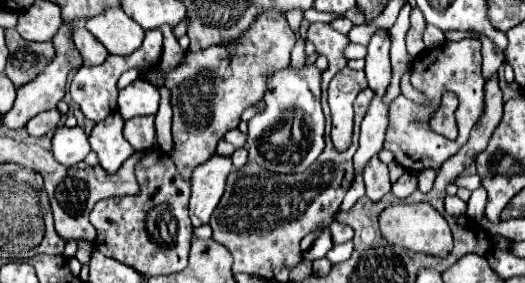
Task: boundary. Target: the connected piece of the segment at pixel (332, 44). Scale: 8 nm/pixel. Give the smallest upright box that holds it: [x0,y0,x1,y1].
[306,23,348,131]

